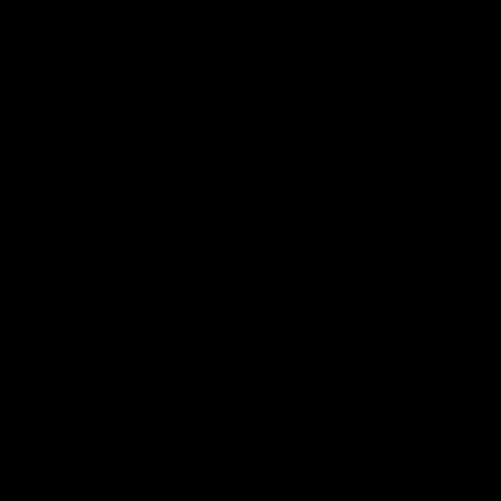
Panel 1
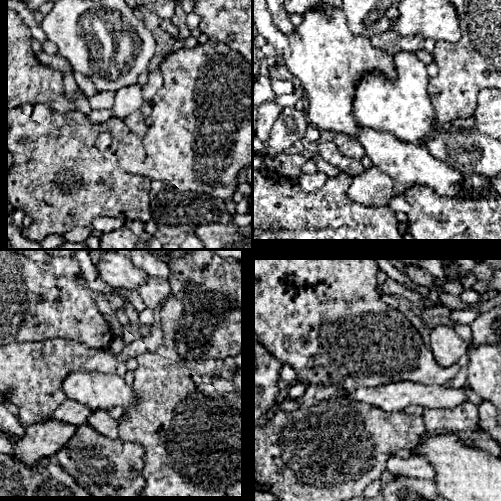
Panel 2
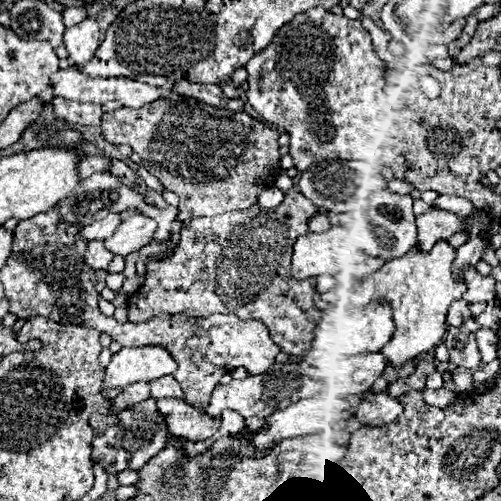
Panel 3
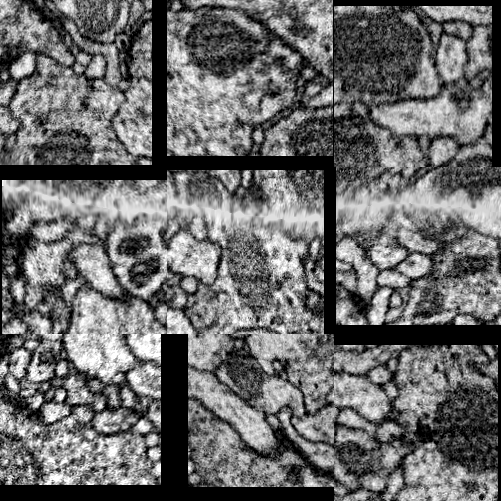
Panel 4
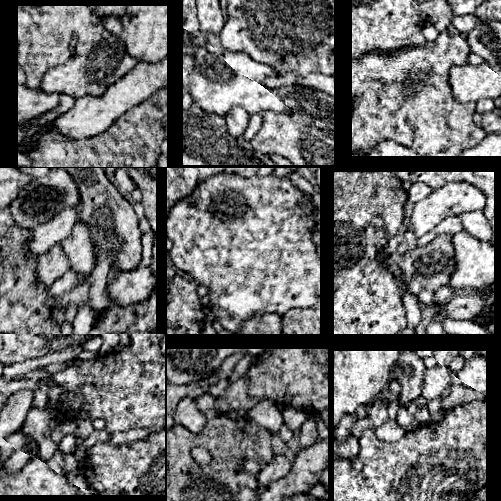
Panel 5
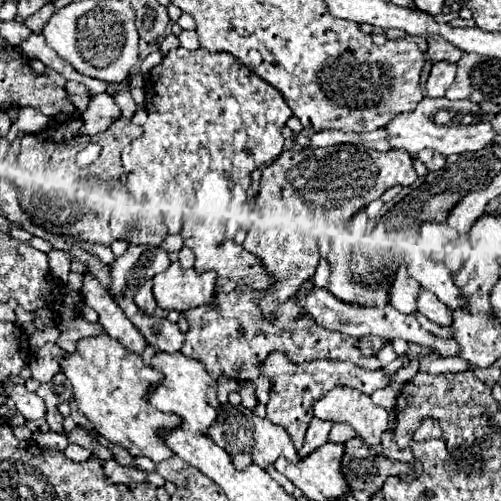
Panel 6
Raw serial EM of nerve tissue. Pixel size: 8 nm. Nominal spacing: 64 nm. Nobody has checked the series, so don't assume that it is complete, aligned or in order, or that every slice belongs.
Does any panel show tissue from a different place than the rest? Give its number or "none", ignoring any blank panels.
none

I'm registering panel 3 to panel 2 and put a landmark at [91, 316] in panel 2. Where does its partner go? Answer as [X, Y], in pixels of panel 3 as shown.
[147, 287]

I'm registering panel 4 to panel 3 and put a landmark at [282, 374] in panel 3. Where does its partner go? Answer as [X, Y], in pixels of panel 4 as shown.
[240, 360]

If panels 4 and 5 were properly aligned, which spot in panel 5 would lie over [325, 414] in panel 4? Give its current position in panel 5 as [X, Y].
[25, 88]

